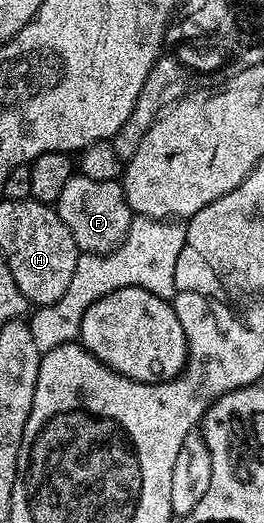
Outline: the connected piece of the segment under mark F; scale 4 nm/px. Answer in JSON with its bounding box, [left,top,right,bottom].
[55,173,135,255]

